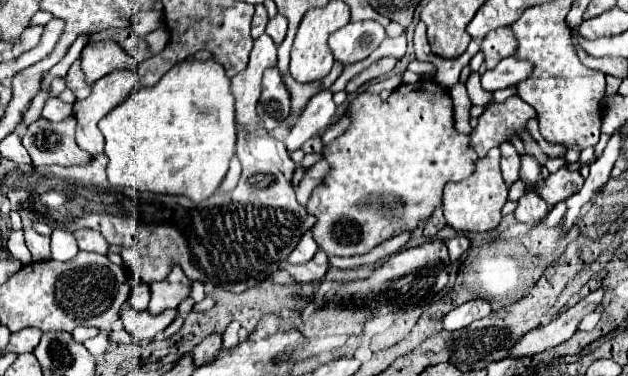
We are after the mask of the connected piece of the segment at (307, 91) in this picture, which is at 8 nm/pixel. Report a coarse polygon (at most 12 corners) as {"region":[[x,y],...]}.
{"region":[[335,64],[329,76],[299,84],[290,73],[285,74],[285,86],[291,94],[291,118],[303,108],[317,92],[337,80],[343,64]]}

